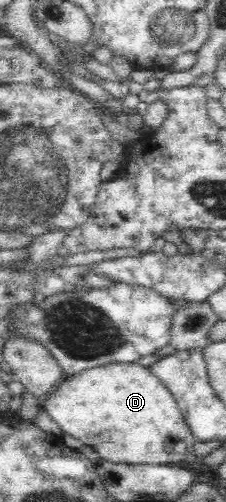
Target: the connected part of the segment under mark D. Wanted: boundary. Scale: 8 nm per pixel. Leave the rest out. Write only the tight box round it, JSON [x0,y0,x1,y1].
[42,363,197,465]

